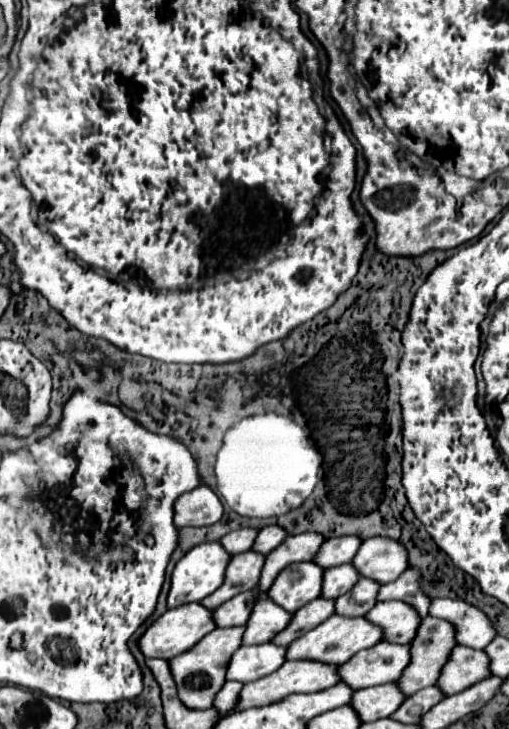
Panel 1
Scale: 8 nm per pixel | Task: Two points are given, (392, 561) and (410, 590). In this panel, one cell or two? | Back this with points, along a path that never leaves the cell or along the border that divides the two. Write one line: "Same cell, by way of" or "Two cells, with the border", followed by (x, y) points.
Two cells, with the border (380, 585), (393, 582), (409, 567)

